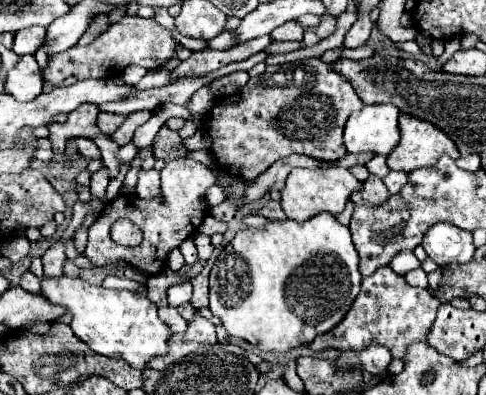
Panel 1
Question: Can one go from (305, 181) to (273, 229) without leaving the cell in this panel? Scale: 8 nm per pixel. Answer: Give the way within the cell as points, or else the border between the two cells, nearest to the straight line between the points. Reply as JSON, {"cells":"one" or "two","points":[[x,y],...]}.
{"cells":"two","points":[[287,217],[298,222],[305,222],[308,218],[320,212],[329,212],[336,216]]}

